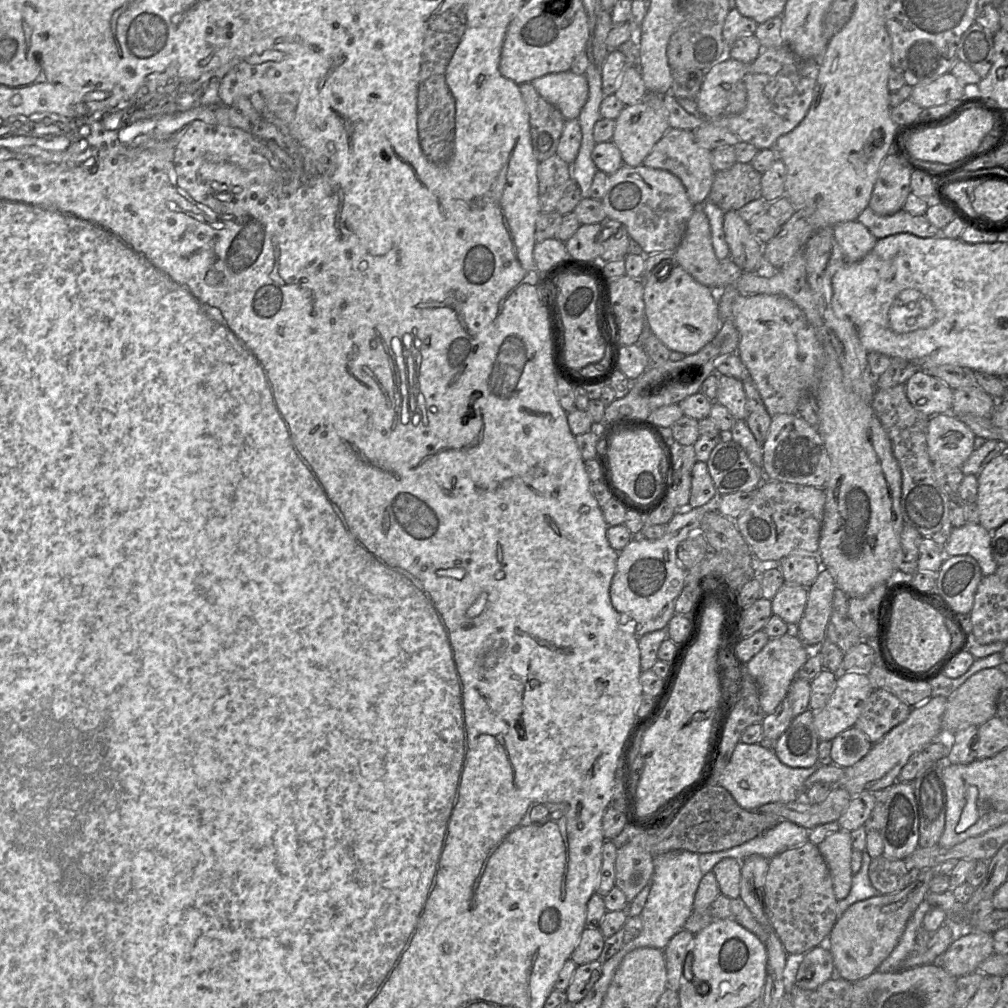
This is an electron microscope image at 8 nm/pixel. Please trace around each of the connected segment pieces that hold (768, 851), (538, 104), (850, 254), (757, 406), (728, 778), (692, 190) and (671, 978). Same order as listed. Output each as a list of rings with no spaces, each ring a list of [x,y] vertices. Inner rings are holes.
[[[786,820],[741,845],[723,850],[724,857],[743,861],[752,854],[759,854],[770,860],[786,849],[804,844],[808,841],[808,832],[803,826]]]
[[[522,83],[519,88],[529,113],[533,153],[541,162],[556,154],[566,119],[531,83]]]
[[[857,219],[840,222],[832,227],[832,231],[847,263],[860,261],[872,250],[878,240]]]
[[[741,379],[746,396],[747,417],[745,422],[755,439],[759,443],[764,443],[767,438],[772,417],[767,412],[761,396],[755,385],[748,379]]]
[[[739,741],[735,746],[729,764],[717,777],[717,785],[725,788],[741,808],[753,810],[771,802],[789,803],[797,799],[802,799],[806,779],[811,776],[819,766],[824,765],[817,763],[808,768],[792,768],[783,764],[778,759],[773,749],[765,748],[759,743],[746,744]]]
[[[670,128],[654,145],[642,164],[648,168],[666,170],[677,176],[695,206],[701,206],[708,200],[716,173],[712,163],[712,151],[698,143],[694,131]]]
[[[683,929],[663,949],[667,970],[667,988],[679,990],[684,962],[693,938],[694,934]]]

